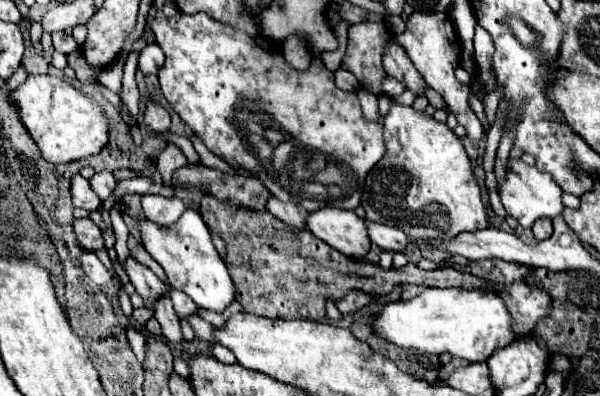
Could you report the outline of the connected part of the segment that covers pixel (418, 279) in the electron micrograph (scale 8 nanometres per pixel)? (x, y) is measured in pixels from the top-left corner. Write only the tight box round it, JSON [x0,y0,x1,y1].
[200,195,484,321]

